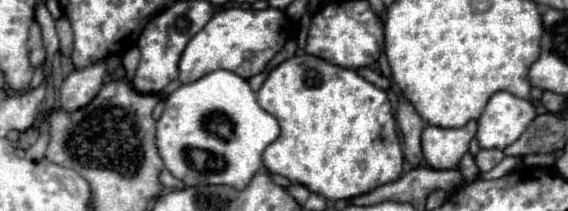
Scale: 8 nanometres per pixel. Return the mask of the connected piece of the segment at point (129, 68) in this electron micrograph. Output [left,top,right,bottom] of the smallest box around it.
[122,46,140,82]

